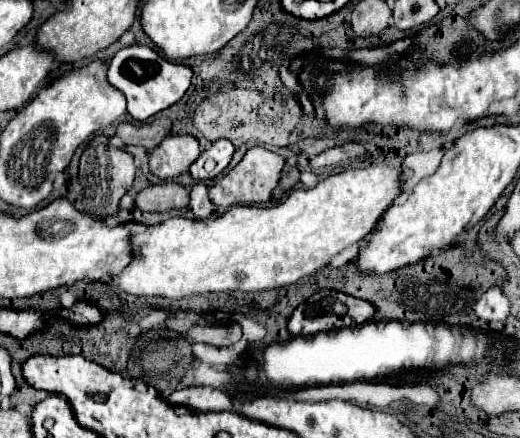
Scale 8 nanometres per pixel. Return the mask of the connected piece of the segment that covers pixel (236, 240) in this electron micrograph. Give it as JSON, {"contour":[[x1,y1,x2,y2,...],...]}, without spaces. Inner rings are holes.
{"contour":[[369,164,367,168,351,168,333,174,321,180,315,188,295,190,287,202,279,206,233,206,223,216,209,216,203,220,169,218,163,224,155,224,153,230,139,232,131,238,131,246,135,250,131,264,121,272,121,276,107,282,133,296,165,296,171,300,207,292,255,292,289,286,303,276,315,274,341,250,373,232,377,220,399,194,401,174,391,166]]}

